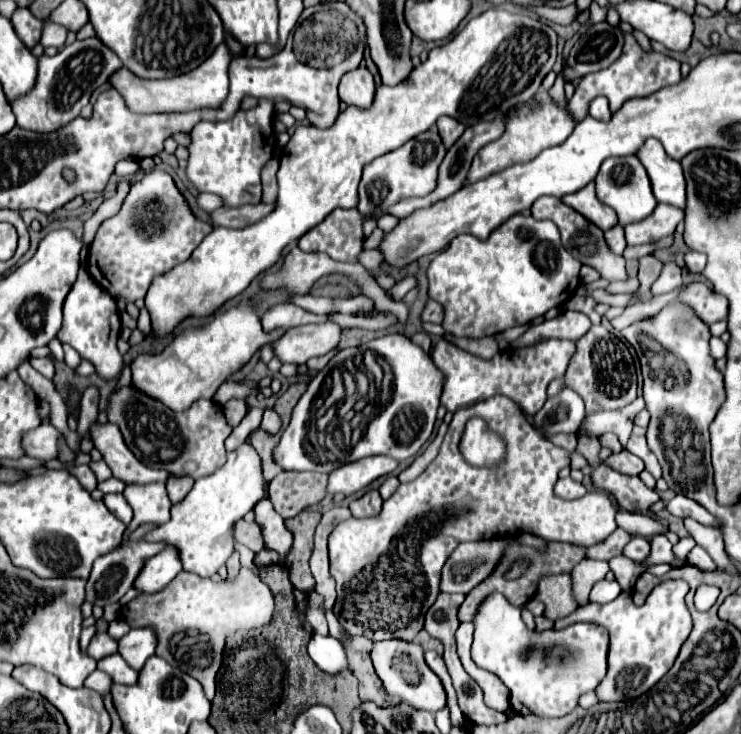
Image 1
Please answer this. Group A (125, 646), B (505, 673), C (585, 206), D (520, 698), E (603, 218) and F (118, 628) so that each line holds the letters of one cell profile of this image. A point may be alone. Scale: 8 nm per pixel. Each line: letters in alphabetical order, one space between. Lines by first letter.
A
B D
C E
F

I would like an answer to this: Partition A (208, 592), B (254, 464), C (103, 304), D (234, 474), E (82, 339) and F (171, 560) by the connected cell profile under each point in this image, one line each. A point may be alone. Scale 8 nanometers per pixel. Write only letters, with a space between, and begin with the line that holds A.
A
B D
C E
F

